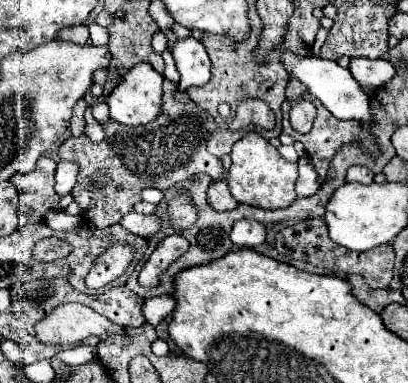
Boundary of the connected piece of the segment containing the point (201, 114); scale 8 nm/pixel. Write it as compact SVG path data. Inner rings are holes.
M163 81L163 109L157 119L145 127L129 127L109 121L105 127L105 139L93 143L87 135L69 137L59 147L59 161L77 161L79 177L73 187L73 199L81 207L84 219L92 221L99 229L119 223L123 215L131 211L135 201L141 199L141 189L169 189L179 181L185 181L197 173L207 173L211 179L223 175L223 165L217 157L207 153L207 139L215 131L215 121L207 111L189 99L187 93L179 91L177 83ZM99 171L109 179L105 187L93 183L93 175Z

